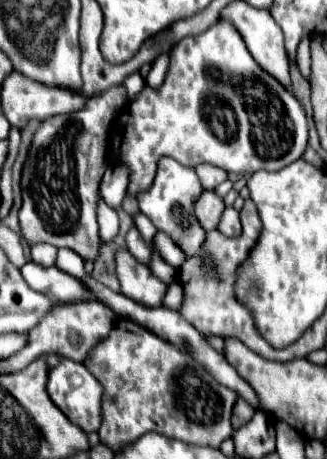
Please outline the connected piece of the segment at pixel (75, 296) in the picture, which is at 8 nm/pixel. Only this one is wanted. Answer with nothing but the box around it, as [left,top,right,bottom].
[21,262,87,302]

